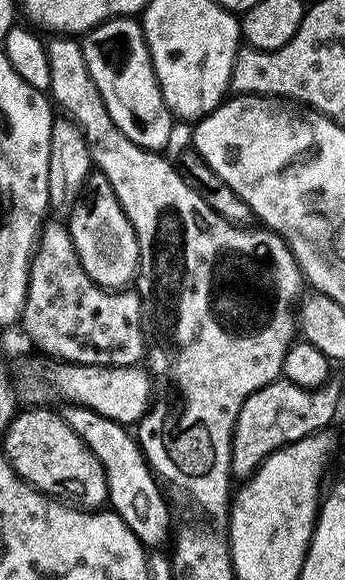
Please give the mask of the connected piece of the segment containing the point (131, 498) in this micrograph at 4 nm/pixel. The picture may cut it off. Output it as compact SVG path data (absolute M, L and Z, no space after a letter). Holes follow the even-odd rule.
M86 408L83 416L87 416L87 420L83 420L83 428L91 432L91 436L87 436L84 442L89 446L89 450L93 450L93 454L105 470L110 507L121 519L127 521L129 530L133 530L133 534L137 534L137 538L142 540L144 545L163 546L159 544L165 543L166 540L168 543L173 524L170 524L170 514L163 512L167 500L163 497L162 490L155 485L156 473L152 465L147 463L147 457L143 455L138 439L131 432L125 436L103 436L103 432L119 432L124 425L103 428L103 424L107 424L109 418L99 420L99 424L95 424L95 411L92 408ZM103 440L107 440L107 448L103 448Z

